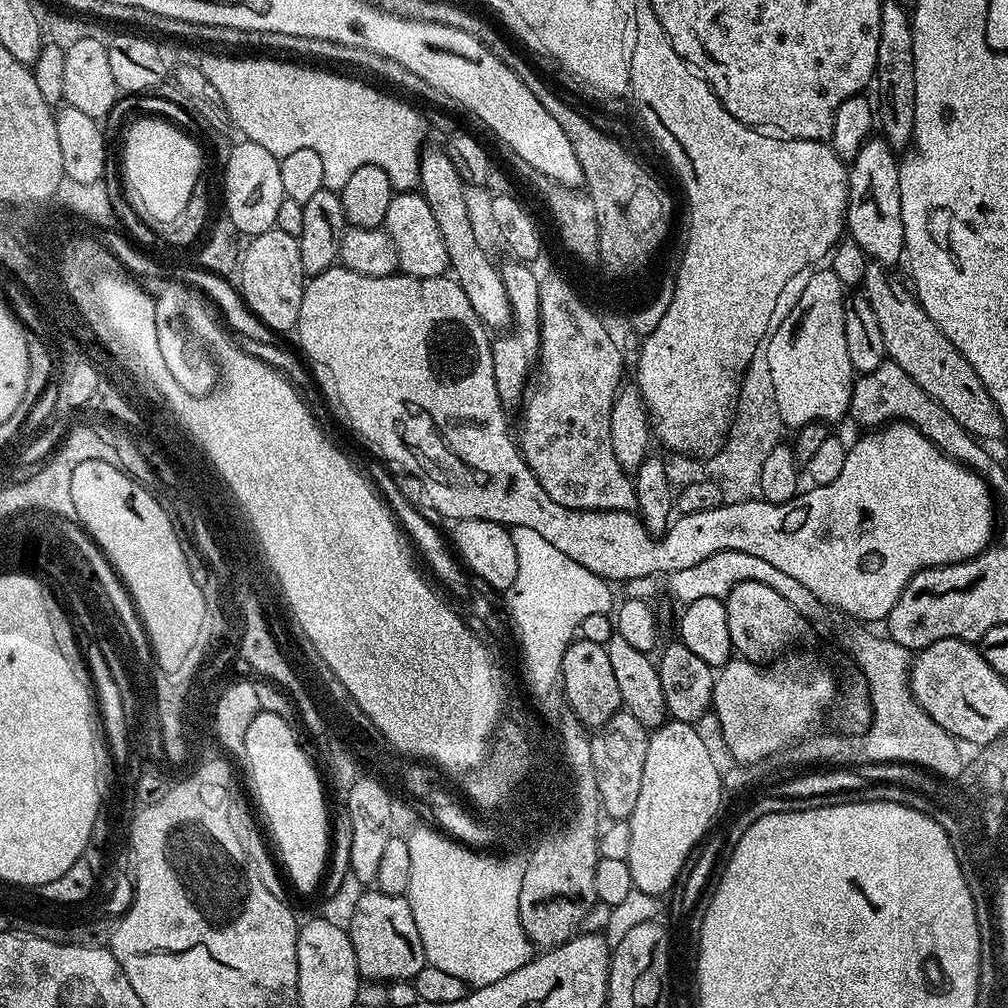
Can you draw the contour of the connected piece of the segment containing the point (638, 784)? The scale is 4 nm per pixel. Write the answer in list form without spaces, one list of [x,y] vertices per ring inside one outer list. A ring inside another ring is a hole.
[[[619,711],[602,727],[595,729],[592,736],[592,757],[594,774],[598,782],[598,794],[603,815],[609,821],[627,821],[638,803],[638,793],[642,791],[642,766],[646,766],[646,746],[649,729],[634,718],[634,714]]]

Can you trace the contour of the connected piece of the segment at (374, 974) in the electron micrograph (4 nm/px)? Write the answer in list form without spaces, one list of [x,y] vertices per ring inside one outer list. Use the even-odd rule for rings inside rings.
[[[364,890],[358,898],[353,920],[346,931],[354,946],[358,970],[365,981],[412,982],[426,967],[422,934],[418,934],[407,895],[391,896],[379,890]]]

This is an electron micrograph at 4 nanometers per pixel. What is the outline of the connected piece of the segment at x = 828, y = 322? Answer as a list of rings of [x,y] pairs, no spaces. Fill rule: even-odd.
[[[824,266],[816,271],[820,270],[805,282],[796,305],[781,324],[779,321],[775,325],[763,349],[770,370],[770,382],[774,382],[780,423],[787,427],[789,424],[792,430],[808,423],[840,420],[849,415],[852,406],[854,373],[850,354],[846,351],[844,325],[846,288],[831,267]]]

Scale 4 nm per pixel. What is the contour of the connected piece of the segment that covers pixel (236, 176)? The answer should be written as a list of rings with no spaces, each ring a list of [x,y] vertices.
[[[241,139],[239,143],[229,150],[228,161],[224,164],[224,204],[228,207],[225,208],[226,214],[230,222],[234,222],[237,232],[241,237],[251,238],[276,227],[278,209],[281,208],[285,198],[282,190],[282,170],[279,159],[274,154],[270,154],[270,150],[258,146],[258,142]]]

